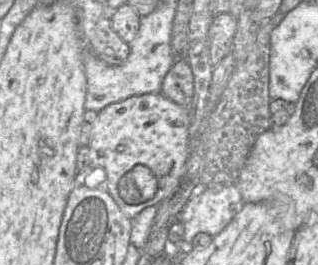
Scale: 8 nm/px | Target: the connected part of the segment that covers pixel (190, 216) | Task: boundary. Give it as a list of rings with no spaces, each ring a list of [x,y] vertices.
[[[236,184],[224,187],[202,186],[176,216],[185,230],[180,246],[193,246],[193,238],[198,233],[207,233],[212,237],[218,235],[244,204]]]

